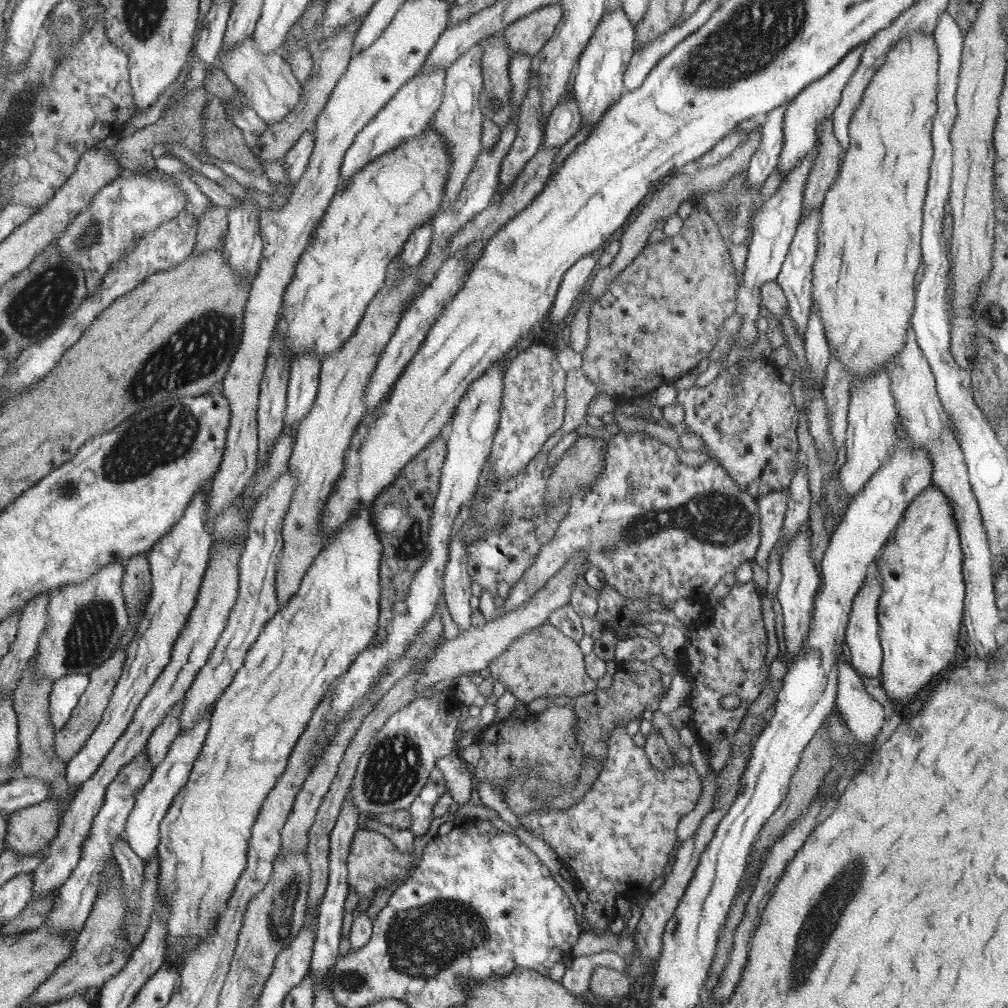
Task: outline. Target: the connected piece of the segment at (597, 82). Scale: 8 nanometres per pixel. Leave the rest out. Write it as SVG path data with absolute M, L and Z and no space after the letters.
M614 7L610 11L606 10L603 13L603 18L596 25L595 32L591 36L591 40L588 42L586 48L584 48L582 54L580 54L580 60L578 67L574 71L574 97L572 99L577 101L578 107L582 114L582 124L589 134L591 130L595 128L595 125L605 115L605 111L618 100L621 99L624 94L623 75L627 70L627 66L631 62L632 55L635 53L635 27L630 22L628 16L623 11L623 7Z

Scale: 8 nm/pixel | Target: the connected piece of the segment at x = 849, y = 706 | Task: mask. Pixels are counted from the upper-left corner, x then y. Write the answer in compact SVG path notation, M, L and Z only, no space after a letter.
M843 652L838 658L838 672L835 708L842 713L856 741L865 744L875 741L885 722L884 706L866 692L859 674Z

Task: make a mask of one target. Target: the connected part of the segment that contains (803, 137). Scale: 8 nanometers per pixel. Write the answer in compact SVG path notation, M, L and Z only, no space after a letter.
M861 44L848 52L834 69L831 69L823 78L809 84L789 104L786 115L784 115L784 147L780 152L780 160L778 160L777 165L781 173L780 182L786 179L786 175L794 169L794 165L806 153L818 147L816 128L822 123L822 120L834 113L836 106L840 103L845 84L853 76L855 69L861 62L864 49L866 49L866 46Z

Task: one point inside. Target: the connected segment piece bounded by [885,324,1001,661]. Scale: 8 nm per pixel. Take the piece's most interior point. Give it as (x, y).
(923, 417)

